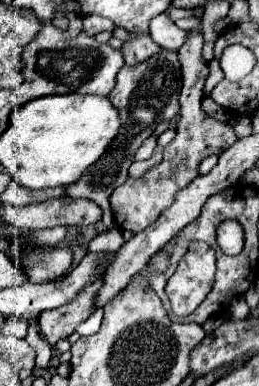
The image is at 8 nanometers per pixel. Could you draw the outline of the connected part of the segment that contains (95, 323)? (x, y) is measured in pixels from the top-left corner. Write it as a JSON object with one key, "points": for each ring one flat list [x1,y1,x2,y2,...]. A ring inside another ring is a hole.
{"points":[[94,310,90,318,86,318,84,322,78,324,76,332,80,336,92,336,92,334,96,334,100,330,100,322,102,322,102,310]]}

